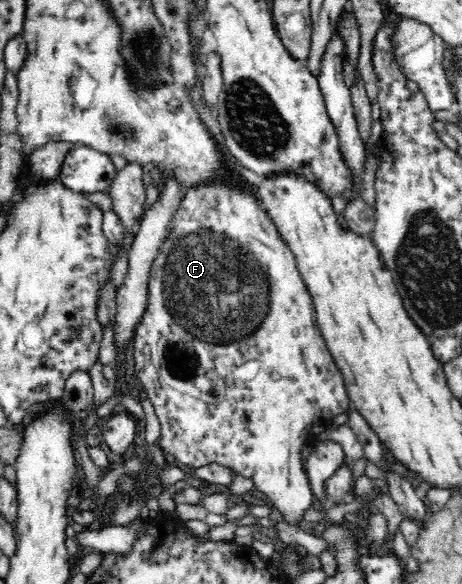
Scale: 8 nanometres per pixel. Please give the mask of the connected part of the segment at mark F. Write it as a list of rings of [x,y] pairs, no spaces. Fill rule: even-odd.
[[[204,184],[188,190],[182,197],[171,221],[169,237],[164,240],[160,253],[154,259],[148,275],[148,304],[140,323],[135,327],[134,349],[135,376],[145,387],[155,413],[160,421],[159,445],[164,453],[171,453],[190,468],[219,463],[237,474],[252,479],[254,487],[265,493],[272,506],[281,514],[287,525],[299,527],[314,499],[308,476],[304,472],[302,451],[307,437],[326,431],[334,423],[334,417],[351,408],[347,388],[332,354],[327,348],[316,321],[316,312],[304,280],[298,271],[292,250],[282,239],[276,224],[266,216],[261,200],[250,190],[226,184]]]

